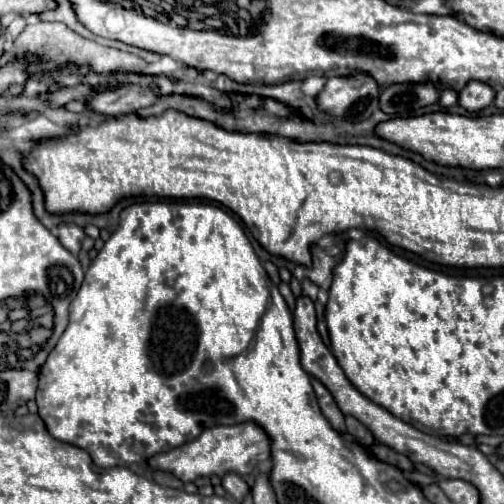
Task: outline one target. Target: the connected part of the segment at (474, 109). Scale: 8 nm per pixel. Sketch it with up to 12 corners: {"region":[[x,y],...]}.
{"region":[[469,83],[459,93],[459,105],[479,113],[495,99],[487,83]]}

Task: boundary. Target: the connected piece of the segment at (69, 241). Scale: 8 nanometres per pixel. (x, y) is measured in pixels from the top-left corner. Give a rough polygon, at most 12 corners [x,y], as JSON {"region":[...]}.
{"region":[[59,225],[57,237],[73,255],[81,251],[85,233],[77,225]]}

